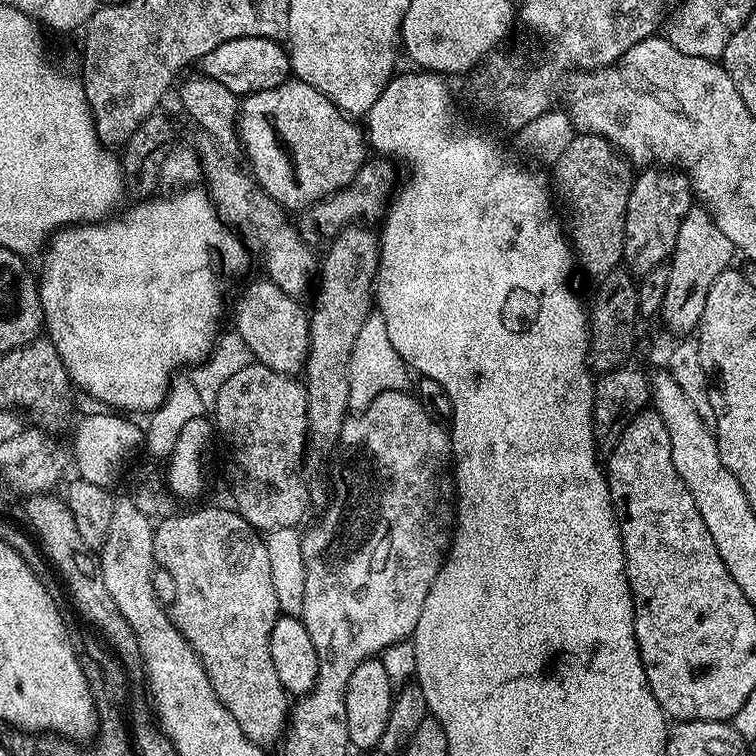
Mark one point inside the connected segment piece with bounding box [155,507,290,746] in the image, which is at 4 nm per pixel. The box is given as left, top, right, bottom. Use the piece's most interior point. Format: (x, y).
(226, 605)

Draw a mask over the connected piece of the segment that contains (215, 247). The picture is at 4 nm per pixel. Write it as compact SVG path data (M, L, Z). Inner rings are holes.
M184 186L173 192L176 192L173 196L157 195L143 202L133 203L136 205L117 220L108 218L103 222L89 222L83 225L79 230L73 231L76 233L68 240L68 268L44 268L39 269L38 272L40 305L44 311L43 327L46 329L47 339L51 340L52 345L58 350L71 383L75 387L77 384L82 391L89 392L94 399L109 404L109 406L104 405L109 409L119 410L124 414L155 413L170 391L170 377L176 372L175 368L180 368L183 364L191 365L193 362L203 361L212 351L212 346L221 331L220 319L224 316L224 296L220 293L220 275L223 272L236 274L236 243L239 242L240 237L216 213L211 196L200 186Z

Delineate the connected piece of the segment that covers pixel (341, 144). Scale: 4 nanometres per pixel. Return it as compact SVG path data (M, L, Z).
M289 78L283 84L274 86L270 90L262 90L261 92L251 92L250 95L243 97L242 103L238 108L238 140L242 145L244 143L244 152L248 155L250 171L255 176L256 181L266 190L266 194L270 194L270 198L274 198L286 210L293 210L292 208L305 208L311 209L320 201L332 196L336 192L342 190L353 178L358 174L360 167L365 162L366 153L366 136L360 128L355 119L349 118L341 112L338 106L334 106L334 102L328 100L326 94L322 94L314 86L310 86L305 80L297 80Z

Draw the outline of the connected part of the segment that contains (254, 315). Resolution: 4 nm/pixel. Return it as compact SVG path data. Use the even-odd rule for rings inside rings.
M267 278L256 280L244 292L240 300L240 309L236 312L235 331L246 338L253 357L259 363L275 372L296 374L303 369L308 359L308 321L309 313L304 312L301 301L294 296L287 296L274 282Z

